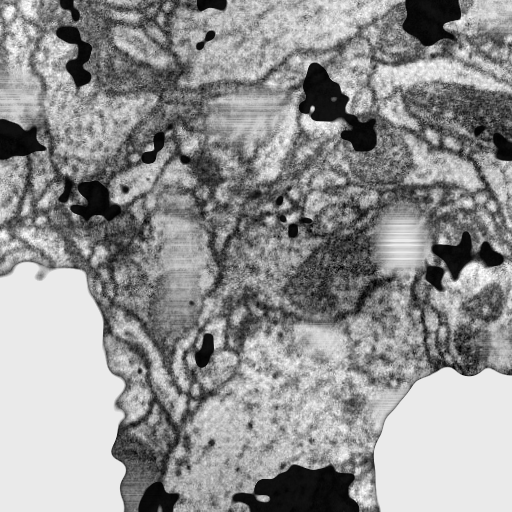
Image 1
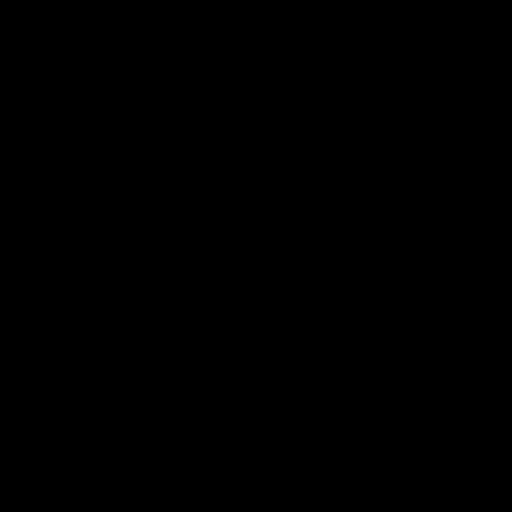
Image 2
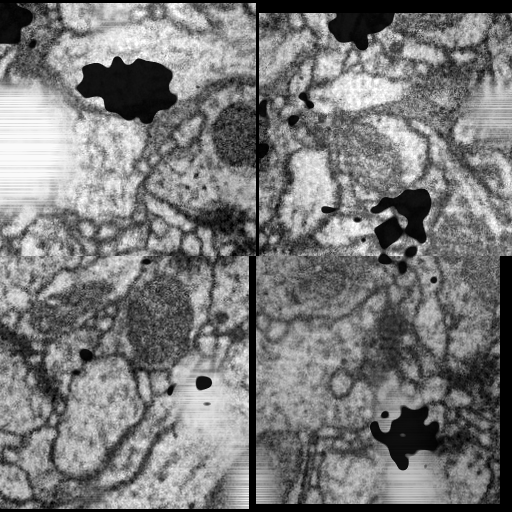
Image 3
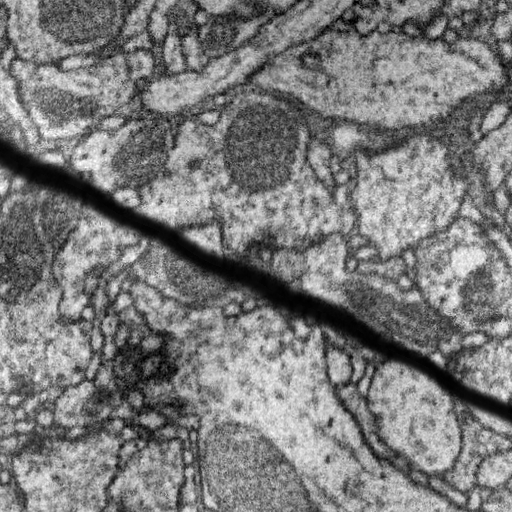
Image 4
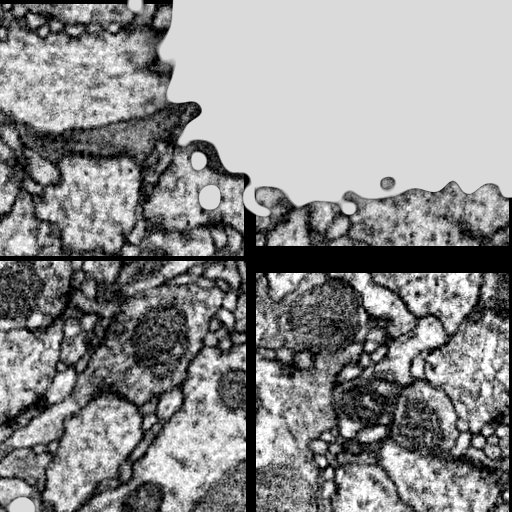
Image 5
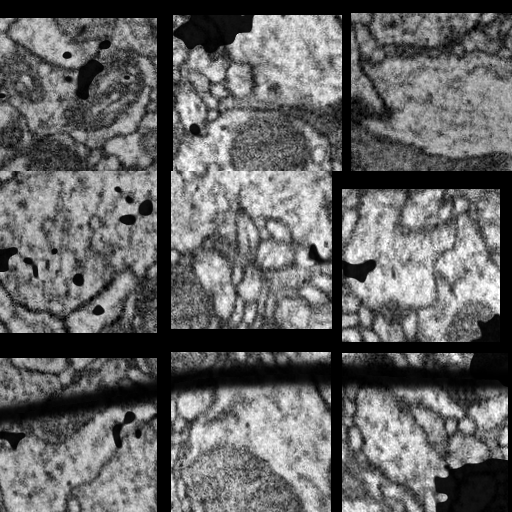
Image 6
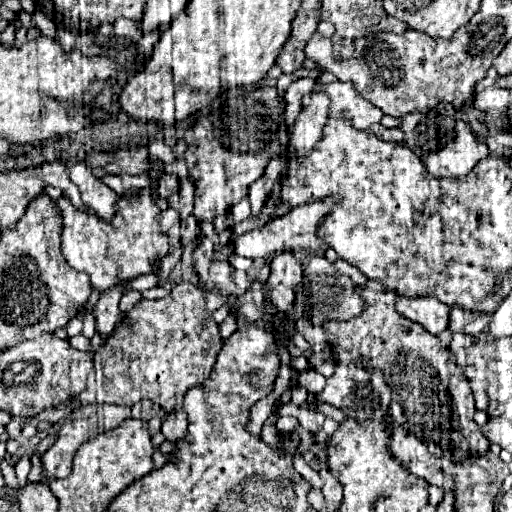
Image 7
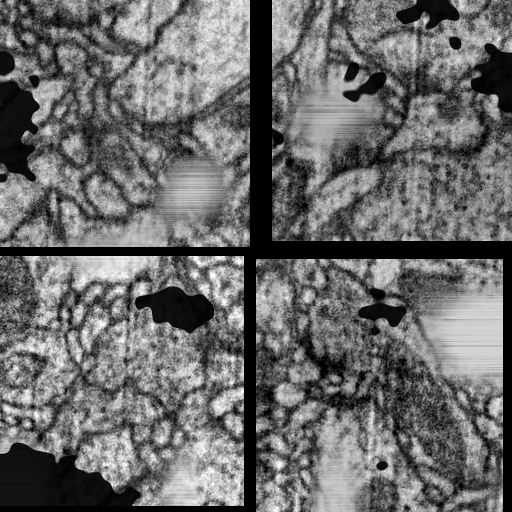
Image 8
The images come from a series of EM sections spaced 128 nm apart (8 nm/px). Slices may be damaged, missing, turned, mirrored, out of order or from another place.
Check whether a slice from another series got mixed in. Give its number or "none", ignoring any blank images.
none

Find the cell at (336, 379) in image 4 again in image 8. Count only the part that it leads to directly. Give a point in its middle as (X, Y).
(162, 438)

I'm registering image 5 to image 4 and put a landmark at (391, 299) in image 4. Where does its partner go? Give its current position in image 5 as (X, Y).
(99, 283)

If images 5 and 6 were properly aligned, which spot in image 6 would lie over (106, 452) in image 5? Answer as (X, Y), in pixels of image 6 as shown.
(389, 435)

